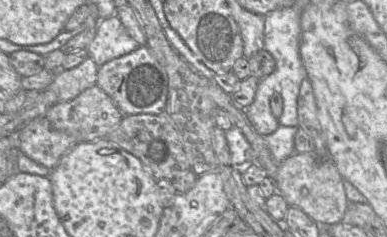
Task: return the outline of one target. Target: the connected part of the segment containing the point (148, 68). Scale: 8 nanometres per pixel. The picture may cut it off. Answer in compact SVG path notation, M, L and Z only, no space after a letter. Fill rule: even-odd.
M146 45L113 59L98 68L97 83L114 101L123 115L160 114L165 110L168 96L168 77L165 70Z

